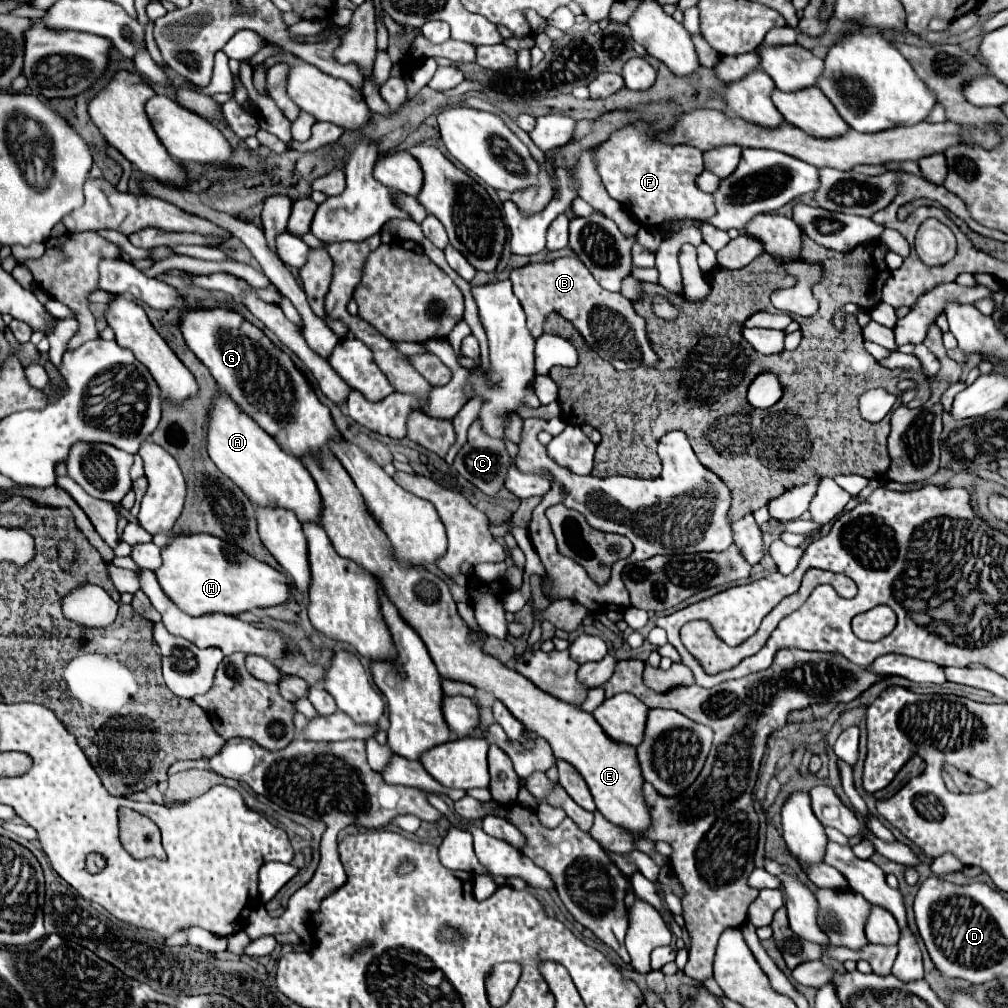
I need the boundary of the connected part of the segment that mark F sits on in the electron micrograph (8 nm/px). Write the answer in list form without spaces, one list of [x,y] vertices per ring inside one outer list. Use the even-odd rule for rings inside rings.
[[[644,121],[616,131],[596,149],[596,161],[608,195],[622,203],[642,227],[716,215],[714,197],[696,187],[696,177],[704,171],[702,151],[688,145],[664,145]]]

